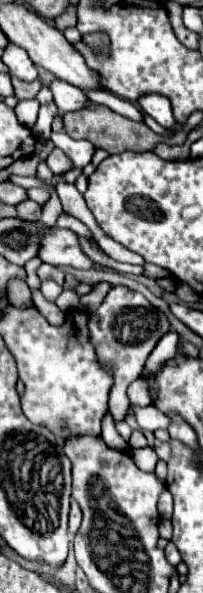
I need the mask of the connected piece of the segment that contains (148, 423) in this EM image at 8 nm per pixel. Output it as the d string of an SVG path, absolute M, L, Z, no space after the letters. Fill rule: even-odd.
M132 407L134 413L136 413L136 421L140 425L142 431L150 429L150 431L156 431L156 429L168 429L170 427L170 419L160 413L156 407Z

